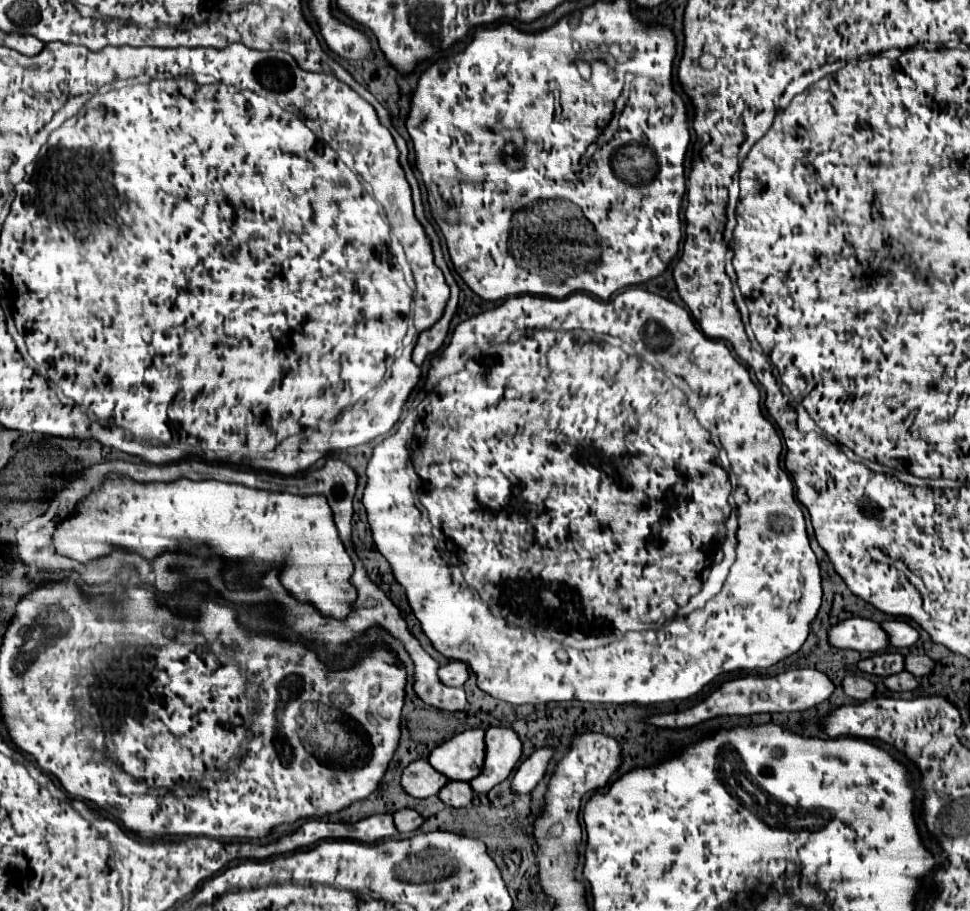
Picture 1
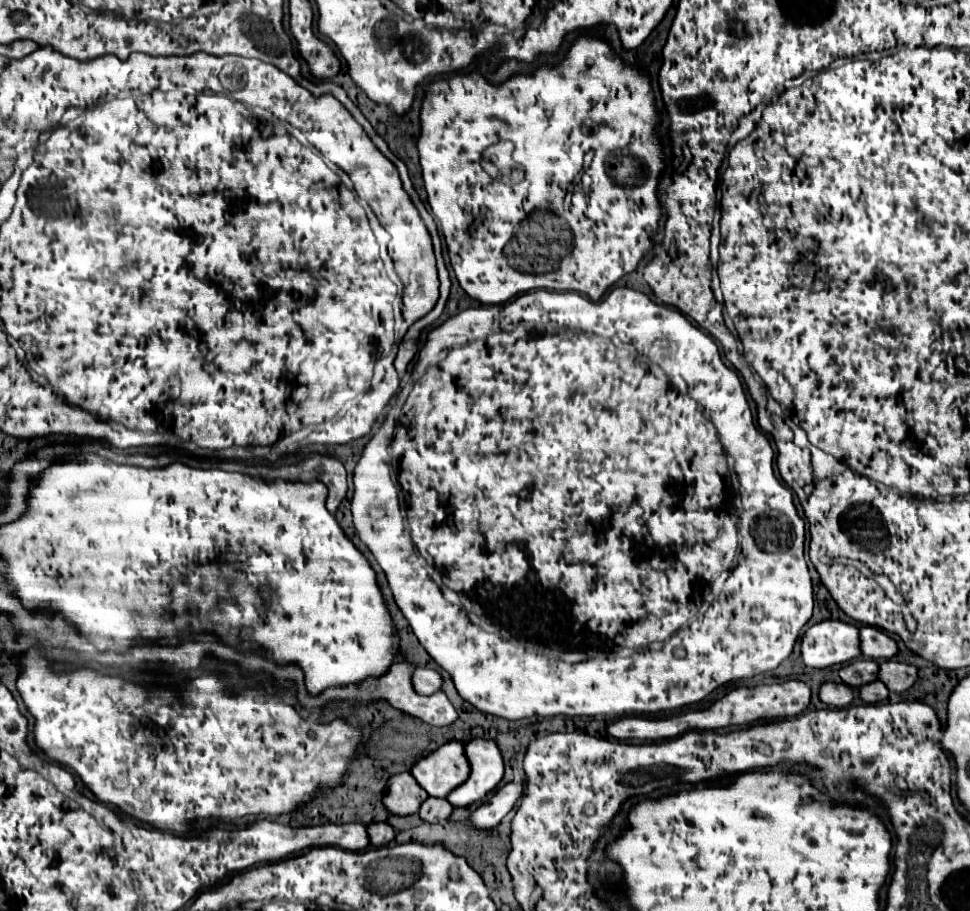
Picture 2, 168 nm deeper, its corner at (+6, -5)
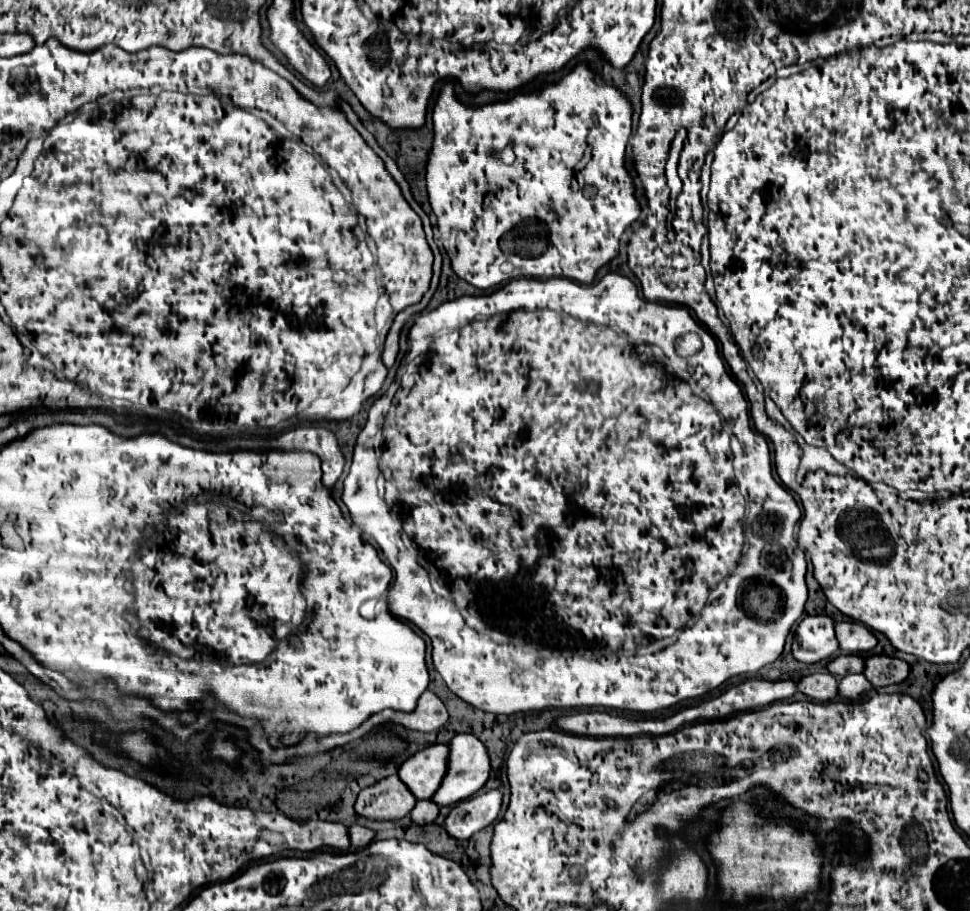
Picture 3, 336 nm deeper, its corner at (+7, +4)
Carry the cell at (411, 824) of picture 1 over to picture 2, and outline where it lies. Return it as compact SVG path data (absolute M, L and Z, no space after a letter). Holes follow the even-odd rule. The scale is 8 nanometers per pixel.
M378 822L378 824L368 824L366 826L366 832L368 832L368 840L370 840L370 846L374 848L380 848L384 844L390 844L394 842L394 828L388 826L386 822Z

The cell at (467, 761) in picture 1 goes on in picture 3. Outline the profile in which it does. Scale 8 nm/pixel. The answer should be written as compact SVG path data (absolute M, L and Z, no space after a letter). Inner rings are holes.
M435 743L417 751L399 767L399 777L417 799L431 799L441 787L447 773L447 753L449 745Z

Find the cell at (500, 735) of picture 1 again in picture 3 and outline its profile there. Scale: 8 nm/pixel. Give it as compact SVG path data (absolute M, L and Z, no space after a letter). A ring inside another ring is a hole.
M461 733L455 735L453 741L449 743L451 753L449 753L449 769L447 775L439 787L439 791L431 797L437 805L455 805L463 799L469 799L473 793L477 793L489 779L491 773L491 759L489 759L489 751L485 747L485 743L475 737L473 733Z

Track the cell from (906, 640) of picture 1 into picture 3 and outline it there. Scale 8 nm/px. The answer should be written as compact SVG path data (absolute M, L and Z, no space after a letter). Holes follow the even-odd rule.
M841 621L835 625L837 639L843 653L861 653L871 651L879 643L869 627L859 621Z

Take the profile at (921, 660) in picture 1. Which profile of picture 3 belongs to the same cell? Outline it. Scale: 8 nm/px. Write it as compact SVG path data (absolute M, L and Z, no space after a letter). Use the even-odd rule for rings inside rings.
M871 655L867 657L863 673L873 683L873 687L885 687L885 685L901 683L909 675L909 665L895 657Z

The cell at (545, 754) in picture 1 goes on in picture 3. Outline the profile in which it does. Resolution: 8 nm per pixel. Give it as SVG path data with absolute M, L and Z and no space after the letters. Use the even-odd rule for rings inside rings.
M491 789L455 805L445 819L445 829L455 839L469 839L473 833L491 825L503 805L503 791Z

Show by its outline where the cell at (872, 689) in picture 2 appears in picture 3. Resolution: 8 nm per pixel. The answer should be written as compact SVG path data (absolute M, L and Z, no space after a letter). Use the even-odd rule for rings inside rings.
M861 673L861 675L847 675L839 681L839 695L845 699L861 699L871 691L871 681Z

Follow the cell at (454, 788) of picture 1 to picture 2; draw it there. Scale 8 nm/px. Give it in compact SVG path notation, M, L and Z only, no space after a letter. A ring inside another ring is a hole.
M428 798L418 810L418 816L428 824L440 824L448 820L450 814L452 814L452 806L444 798Z

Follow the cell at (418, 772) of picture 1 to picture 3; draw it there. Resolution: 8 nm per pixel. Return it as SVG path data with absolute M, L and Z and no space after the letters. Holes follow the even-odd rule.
M389 775L359 793L355 811L369 819L401 819L411 813L415 801L399 775Z

